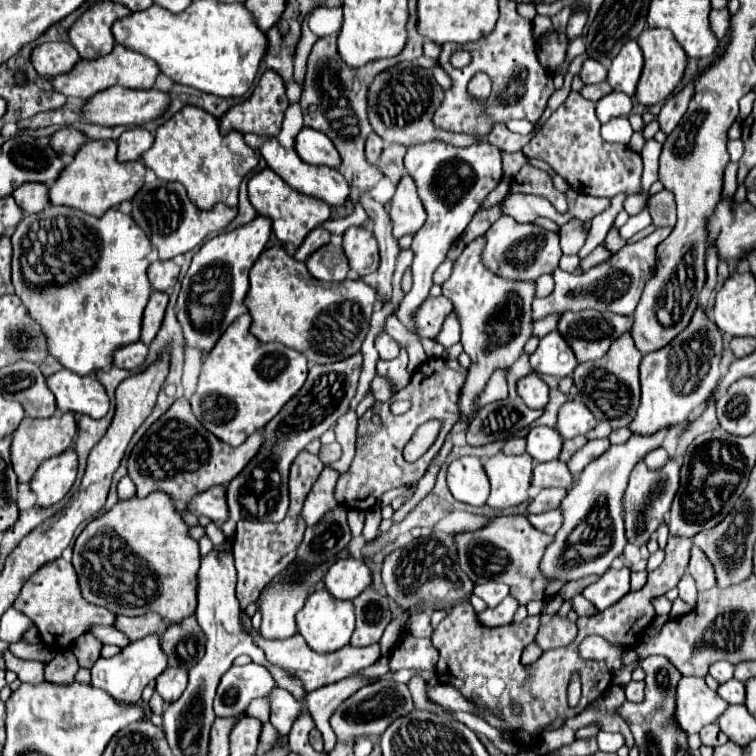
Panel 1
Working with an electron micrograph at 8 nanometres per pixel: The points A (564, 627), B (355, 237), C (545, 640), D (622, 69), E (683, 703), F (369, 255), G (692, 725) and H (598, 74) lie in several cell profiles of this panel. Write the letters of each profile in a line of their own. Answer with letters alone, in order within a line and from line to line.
A C
B F
D
E G
H

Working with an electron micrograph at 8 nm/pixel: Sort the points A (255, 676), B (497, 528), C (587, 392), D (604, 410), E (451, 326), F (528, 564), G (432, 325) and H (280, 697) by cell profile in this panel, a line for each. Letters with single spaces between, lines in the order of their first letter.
A
B F
C D
E
G
H

